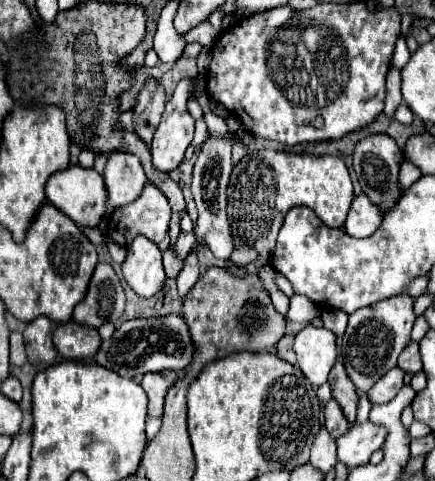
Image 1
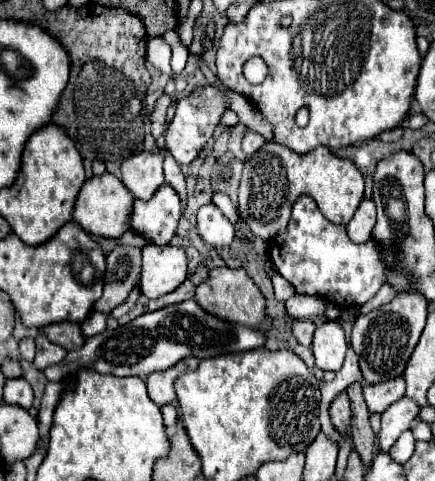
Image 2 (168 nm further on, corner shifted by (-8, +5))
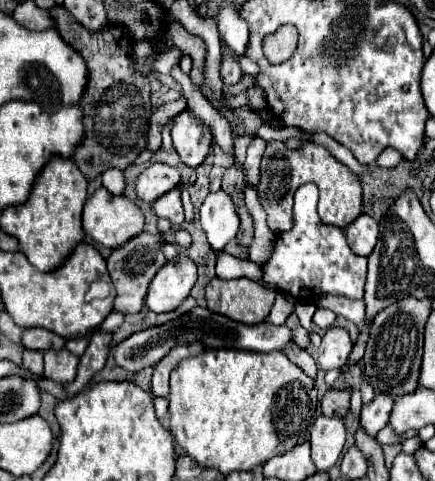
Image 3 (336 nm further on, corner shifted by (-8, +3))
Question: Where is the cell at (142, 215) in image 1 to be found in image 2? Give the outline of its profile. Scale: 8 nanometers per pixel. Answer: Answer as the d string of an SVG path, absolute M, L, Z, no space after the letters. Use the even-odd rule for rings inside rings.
M162 184L150 200L134 200L130 228L154 244L168 244L176 234L182 204L170 184Z

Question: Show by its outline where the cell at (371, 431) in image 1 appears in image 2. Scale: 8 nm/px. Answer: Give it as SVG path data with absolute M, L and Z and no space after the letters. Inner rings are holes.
M402 396L392 406L388 406L382 412L382 424L380 424L380 434L376 436L376 446L388 452L392 444L398 440L398 436L410 428L410 422L416 418L416 414L418 414L418 404L408 396Z

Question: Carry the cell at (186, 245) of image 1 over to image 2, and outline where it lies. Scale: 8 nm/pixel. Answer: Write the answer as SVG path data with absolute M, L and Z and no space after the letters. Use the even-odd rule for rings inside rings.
M214 204L198 210L198 234L210 248L228 248L234 242L234 226Z

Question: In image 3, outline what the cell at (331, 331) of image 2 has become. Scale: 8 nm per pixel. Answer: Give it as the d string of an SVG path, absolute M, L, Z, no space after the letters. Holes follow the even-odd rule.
M328 328L328 332L322 336L318 364L324 370L340 369L346 363L350 350L352 350L352 344L350 344L348 330Z

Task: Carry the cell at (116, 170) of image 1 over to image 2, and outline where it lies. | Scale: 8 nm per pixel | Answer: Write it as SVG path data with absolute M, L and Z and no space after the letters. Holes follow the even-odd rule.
M140 152L122 162L122 182L140 200L152 198L152 194L164 184L162 158L152 152Z

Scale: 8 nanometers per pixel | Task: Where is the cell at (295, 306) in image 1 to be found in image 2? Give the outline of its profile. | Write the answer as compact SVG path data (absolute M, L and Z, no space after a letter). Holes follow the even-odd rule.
M278 272L272 276L272 284L274 284L274 294L280 302L286 302L290 296L296 294L292 284L288 284L288 280L284 280L284 276L280 276Z

